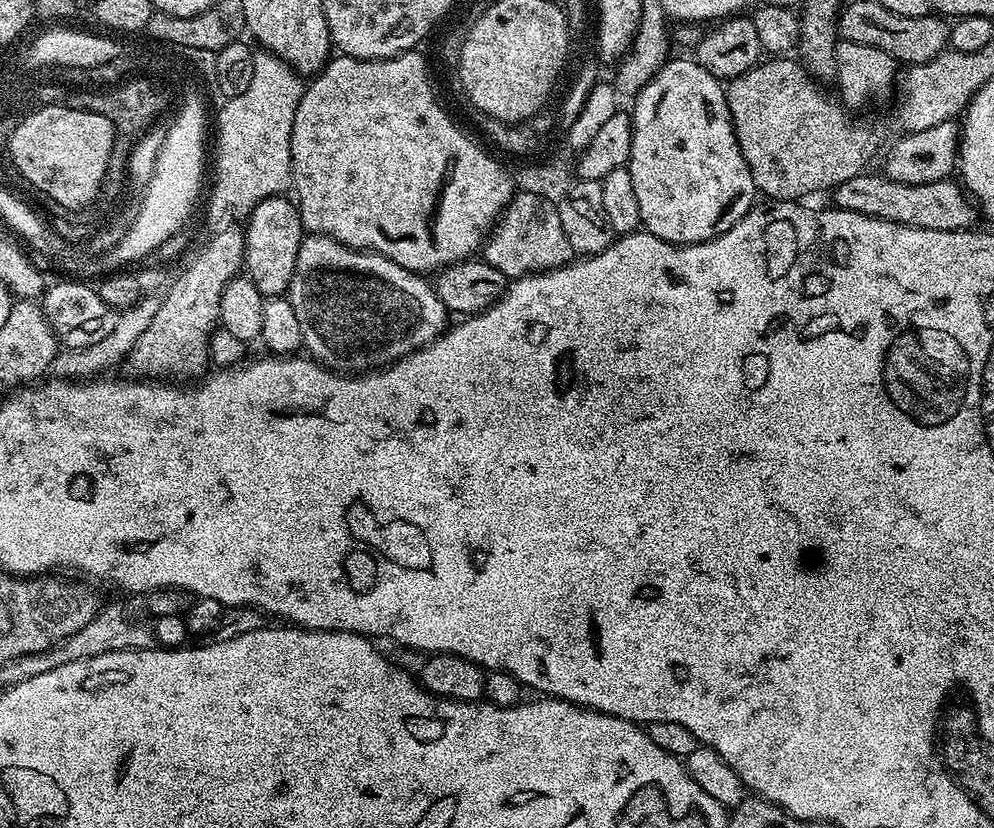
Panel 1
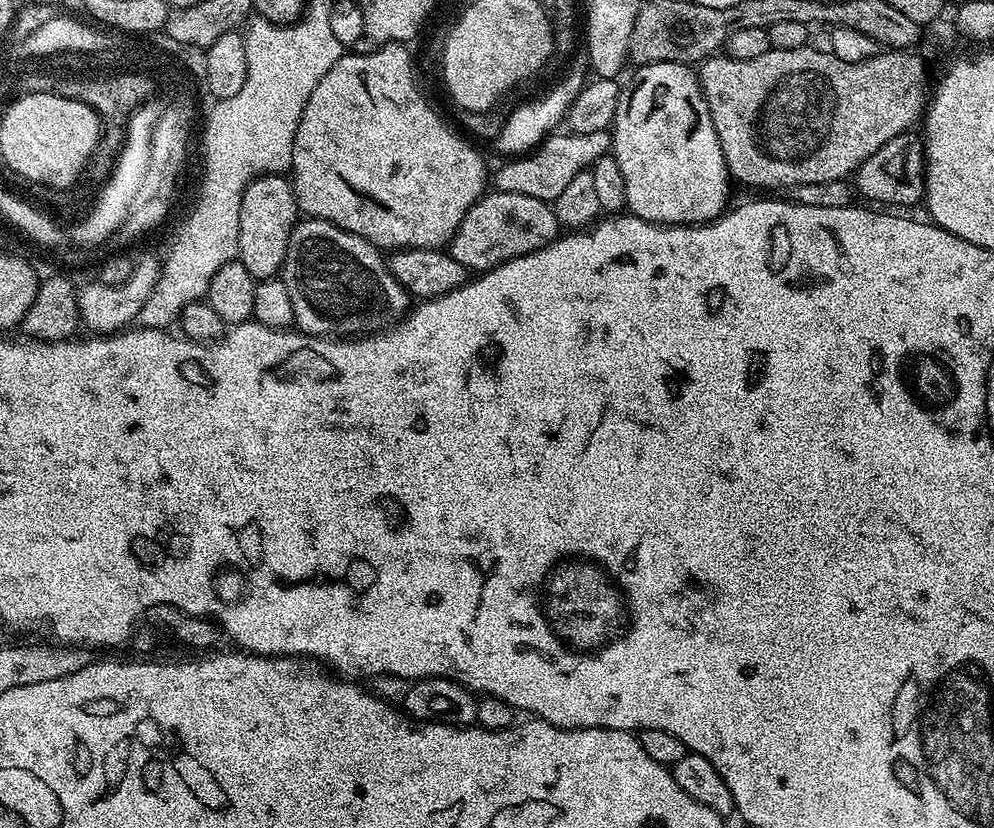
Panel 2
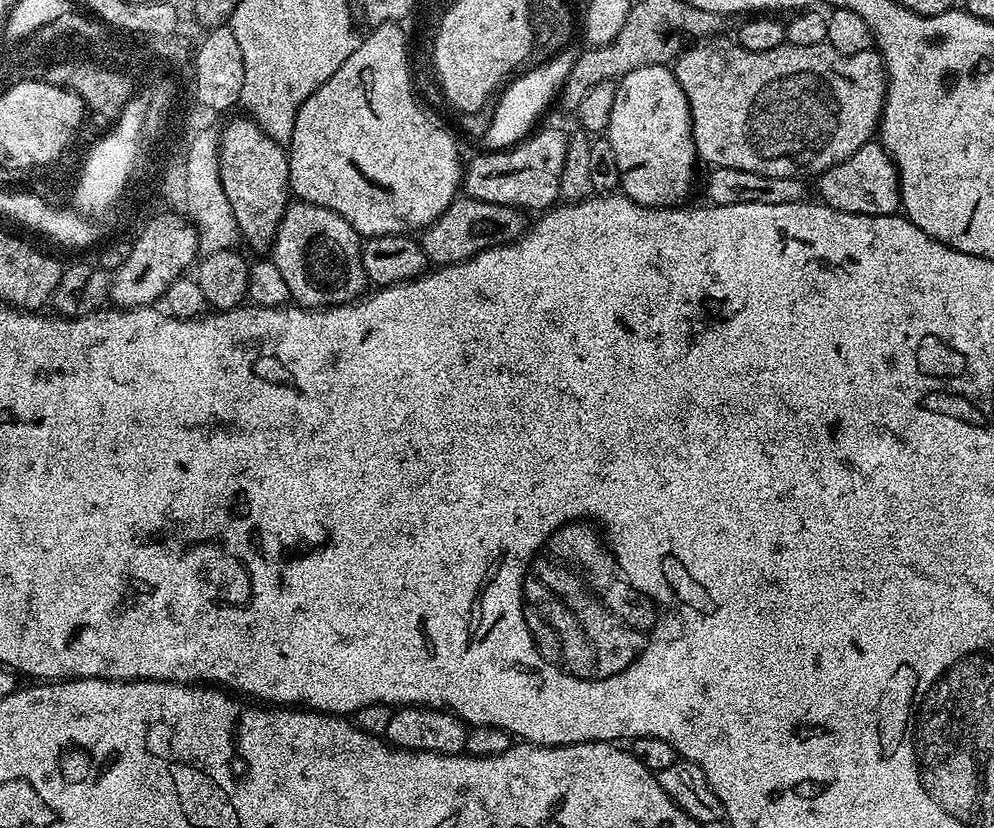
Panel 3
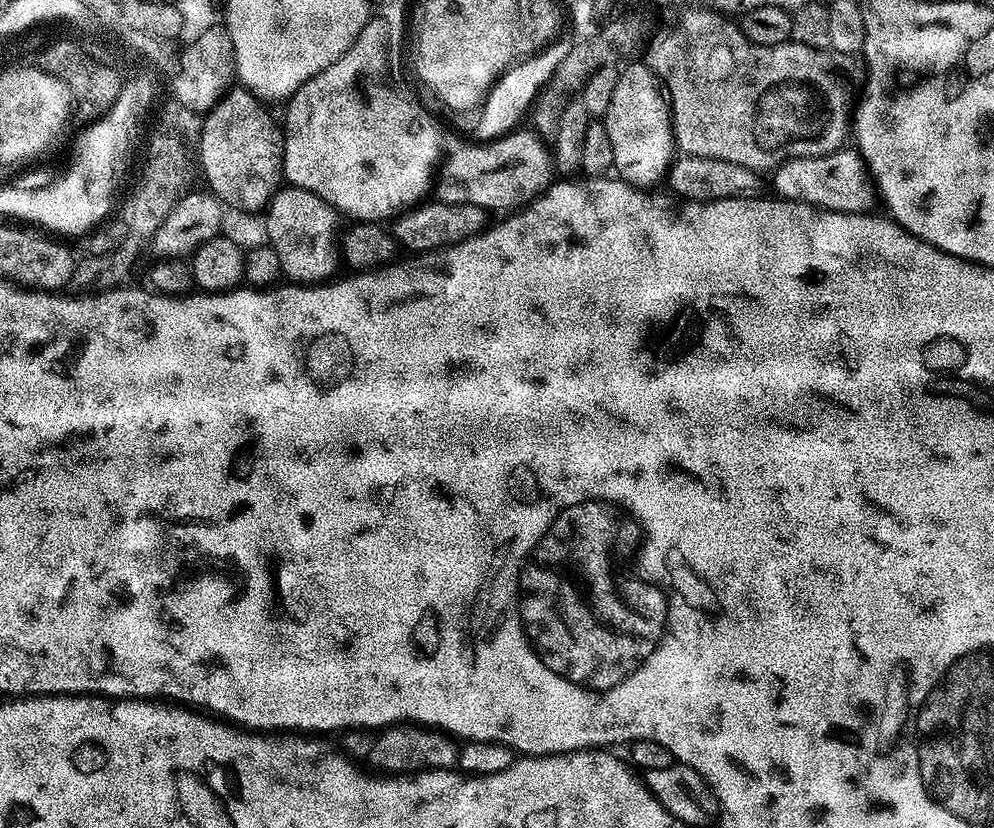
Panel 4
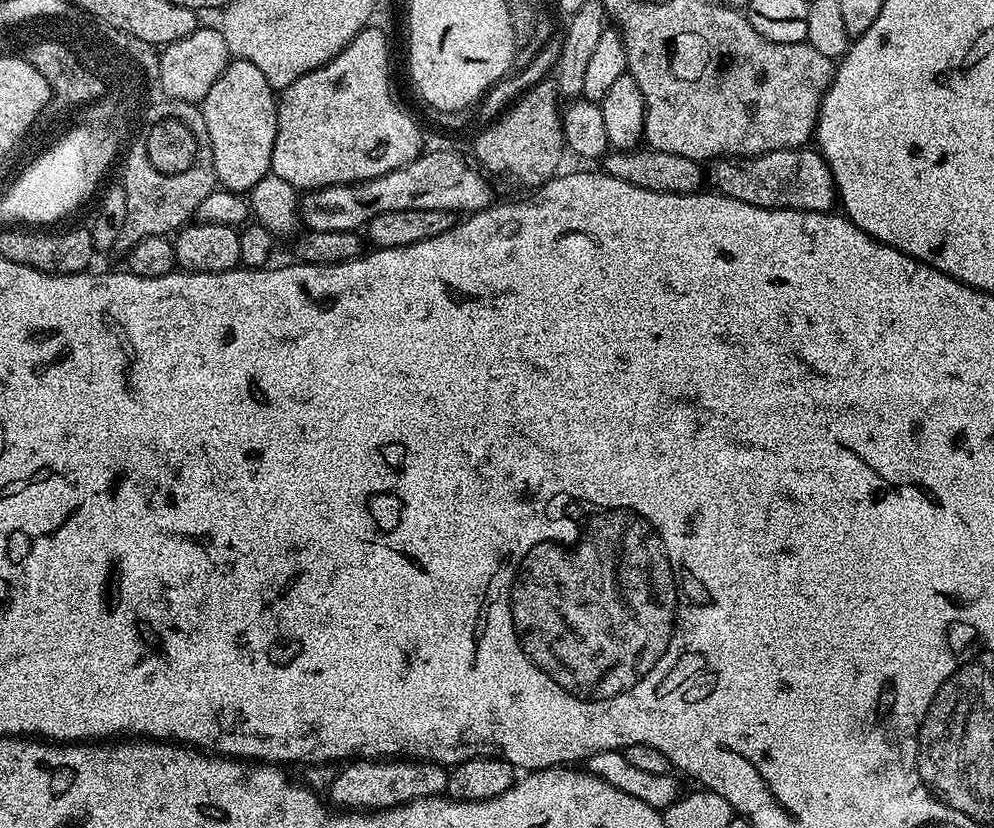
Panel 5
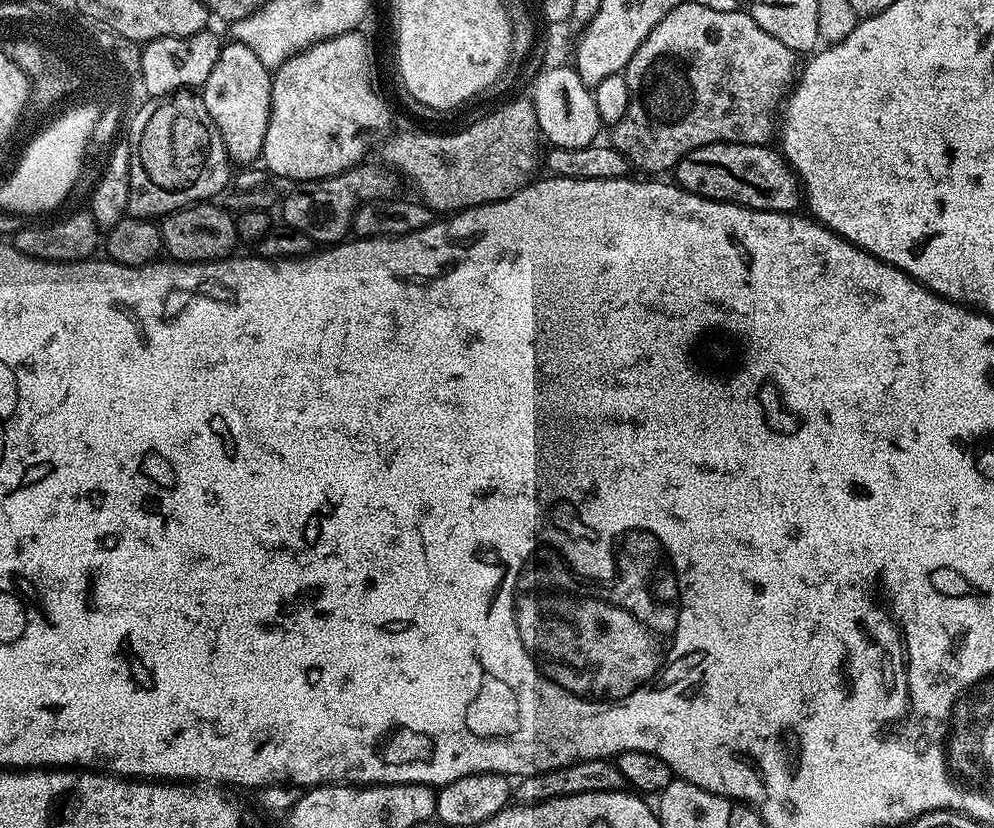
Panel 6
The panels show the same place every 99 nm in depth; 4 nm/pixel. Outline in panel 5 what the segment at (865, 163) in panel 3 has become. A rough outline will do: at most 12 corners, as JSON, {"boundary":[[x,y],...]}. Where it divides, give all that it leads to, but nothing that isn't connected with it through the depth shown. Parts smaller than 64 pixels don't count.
{"boundary":[[812,146],[711,161],[719,195],[831,213],[830,166]]}

